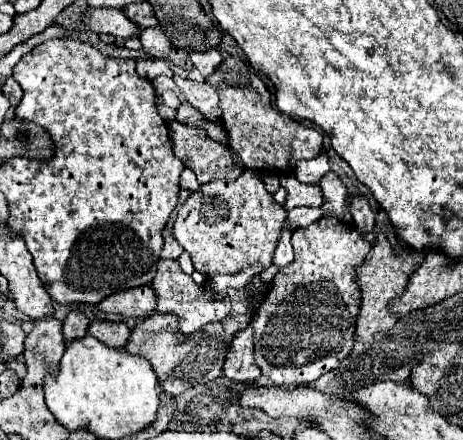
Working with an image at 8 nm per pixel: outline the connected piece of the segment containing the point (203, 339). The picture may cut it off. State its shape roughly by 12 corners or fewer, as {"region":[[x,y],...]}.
{"region":[[261,274],[228,289],[229,315],[191,336],[175,314],[133,328],[125,350],[149,360],[177,394],[223,374],[233,336],[251,318]]}

